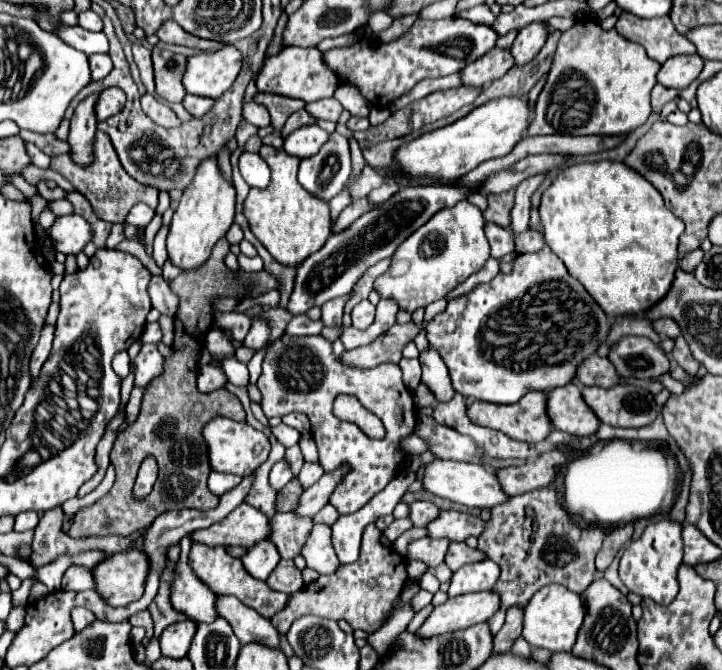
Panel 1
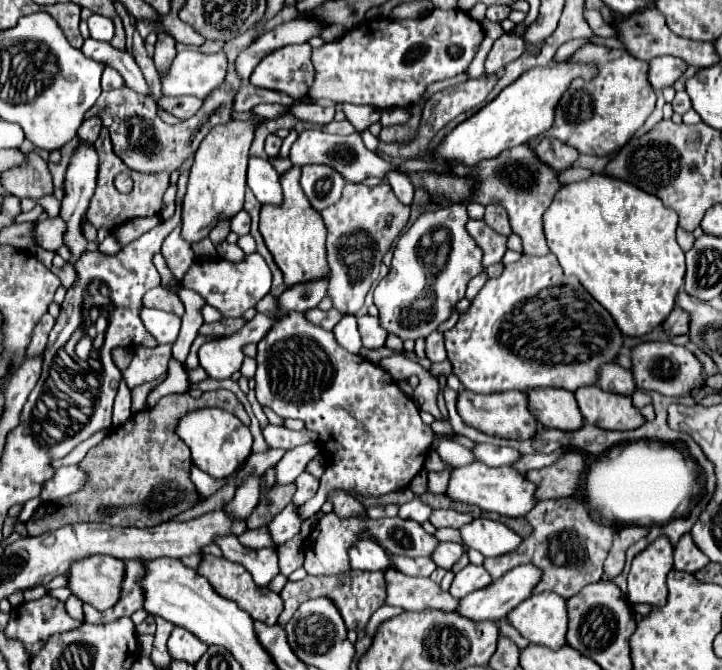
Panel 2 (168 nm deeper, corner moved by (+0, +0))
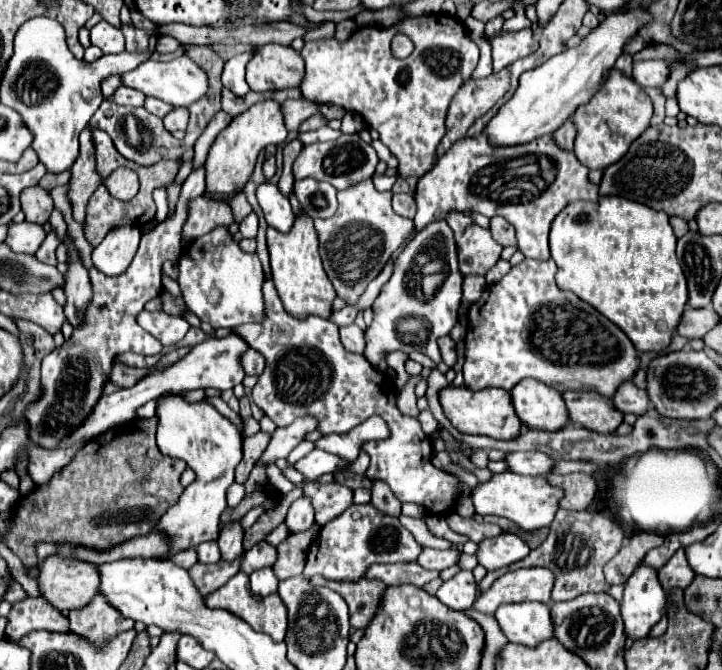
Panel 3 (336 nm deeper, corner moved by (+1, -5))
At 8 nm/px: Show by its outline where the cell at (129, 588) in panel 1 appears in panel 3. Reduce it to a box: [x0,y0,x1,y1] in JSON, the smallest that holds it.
[37,555,101,613]

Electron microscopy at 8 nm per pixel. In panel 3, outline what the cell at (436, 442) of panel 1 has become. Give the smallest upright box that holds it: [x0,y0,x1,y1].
[503,451,553,475]

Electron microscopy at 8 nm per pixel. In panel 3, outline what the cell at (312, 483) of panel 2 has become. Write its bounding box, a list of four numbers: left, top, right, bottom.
[285,495,313,533]

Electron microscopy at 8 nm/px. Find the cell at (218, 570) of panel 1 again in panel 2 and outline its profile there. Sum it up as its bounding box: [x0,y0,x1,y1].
[198,556,284,626]

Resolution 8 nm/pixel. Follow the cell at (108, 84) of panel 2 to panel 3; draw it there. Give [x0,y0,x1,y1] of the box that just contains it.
[111,85,145,107]

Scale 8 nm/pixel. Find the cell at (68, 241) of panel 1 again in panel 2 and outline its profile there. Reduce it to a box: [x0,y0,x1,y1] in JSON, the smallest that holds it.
[32,218,66,252]

